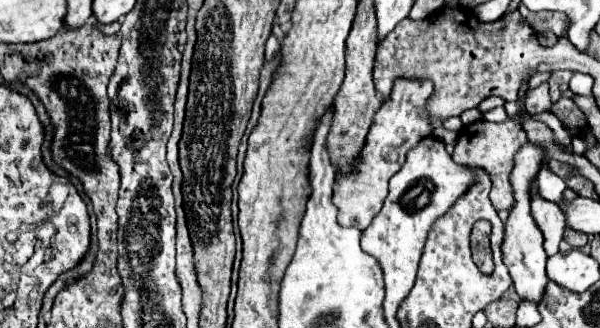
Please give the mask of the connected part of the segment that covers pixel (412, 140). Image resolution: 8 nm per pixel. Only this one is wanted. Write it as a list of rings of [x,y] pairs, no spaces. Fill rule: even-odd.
[[[396,79],[394,89],[390,93],[390,101],[384,101],[380,111],[374,117],[370,133],[366,137],[366,147],[362,149],[360,159],[356,161],[354,173],[348,177],[340,177],[334,183],[334,205],[338,207],[338,223],[344,227],[366,229],[372,219],[382,209],[382,203],[388,195],[388,179],[394,175],[406,153],[418,145],[420,139],[430,135],[430,121],[424,115],[426,99],[432,93],[432,83],[416,81],[416,79]]]

